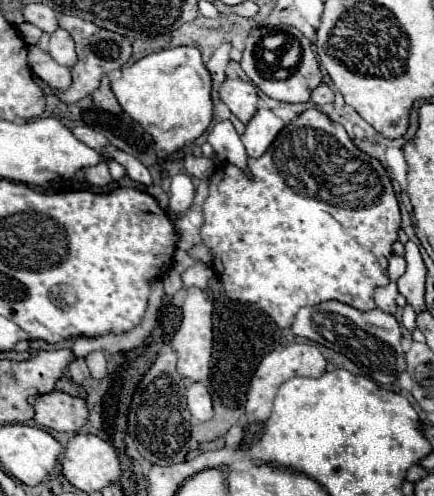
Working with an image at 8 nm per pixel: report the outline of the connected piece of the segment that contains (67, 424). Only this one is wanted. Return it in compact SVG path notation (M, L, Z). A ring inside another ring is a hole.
M50 391L36 399L34 421L54 431L78 431L88 423L88 405L80 397Z

